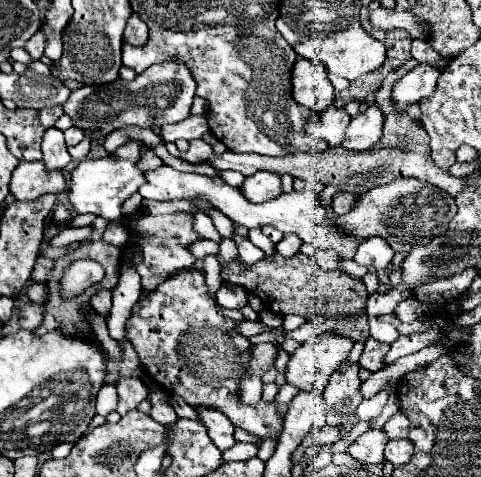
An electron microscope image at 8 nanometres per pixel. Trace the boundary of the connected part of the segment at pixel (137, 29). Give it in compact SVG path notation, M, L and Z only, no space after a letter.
M132 13L130 19L128 19L128 23L126 23L124 39L128 43L132 43L132 45L142 45L148 39L148 27L146 27L146 23L136 13Z

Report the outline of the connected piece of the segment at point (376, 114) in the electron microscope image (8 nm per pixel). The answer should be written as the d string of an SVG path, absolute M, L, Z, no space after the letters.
M370 105L366 111L352 117L350 127L346 129L346 139L344 139L342 147L354 149L354 151L370 149L376 141L380 141L382 127L384 127L382 109L376 105Z

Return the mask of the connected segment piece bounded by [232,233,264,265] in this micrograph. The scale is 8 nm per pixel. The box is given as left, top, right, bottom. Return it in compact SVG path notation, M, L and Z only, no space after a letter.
M234 233L234 243L238 245L238 255L240 255L240 261L246 263L246 265L252 265L256 261L260 261L264 257L264 251L258 249L248 237L240 237L238 233Z

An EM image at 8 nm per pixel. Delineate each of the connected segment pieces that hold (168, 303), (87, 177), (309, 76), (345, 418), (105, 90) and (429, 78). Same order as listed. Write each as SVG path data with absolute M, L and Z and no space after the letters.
M196 269L180 271L172 277L168 277L160 287L156 287L156 291L144 295L132 307L132 315L126 325L126 335L132 343L132 347L136 349L148 377L152 377L152 381L158 387L162 387L166 393L184 397L186 403L192 405L194 409L212 407L212 409L228 415L228 419L232 419L232 423L236 427L256 435L260 441L266 437L278 441L278 437L284 431L284 425L282 425L284 417L278 415L276 401L272 399L272 401L260 401L256 405L244 405L244 401L238 399L238 395L240 395L238 385L240 385L240 379L244 377L244 371L248 371L248 363L252 361L254 345L248 337L244 337L242 333L236 331L240 321L222 315L220 309L222 307L208 291L206 273L196 271Z
M128 141L126 145L118 147L114 153L108 153L104 157L96 159L84 159L80 165L72 171L72 179L68 185L70 191L70 209L74 213L96 213L98 217L104 217L110 223L116 223L120 215L122 203L140 189L140 185L146 183L144 171L140 171L138 163L142 159L142 141Z
M298 57L296 67L292 69L292 87L294 99L314 113L334 105L334 85L328 79L328 71L312 59Z
M342 365L338 371L332 373L326 389L326 423L340 427L342 439L348 437L348 433L358 423L356 407L362 403L360 393L360 377L358 377L358 365Z
M156 63L148 67L142 75L134 81L116 79L116 83L106 83L104 87L84 85L72 91L68 103L64 103L64 113L72 117L74 125L84 129L88 135L104 137L114 129L138 125L138 127L152 127L152 125L168 125L180 123L190 115L192 99L196 91L196 81L192 69L186 63Z
M426 63L416 65L408 71L392 89L392 99L396 101L396 111L404 113L410 103L418 103L436 91L436 83L442 71L436 67L428 67Z

